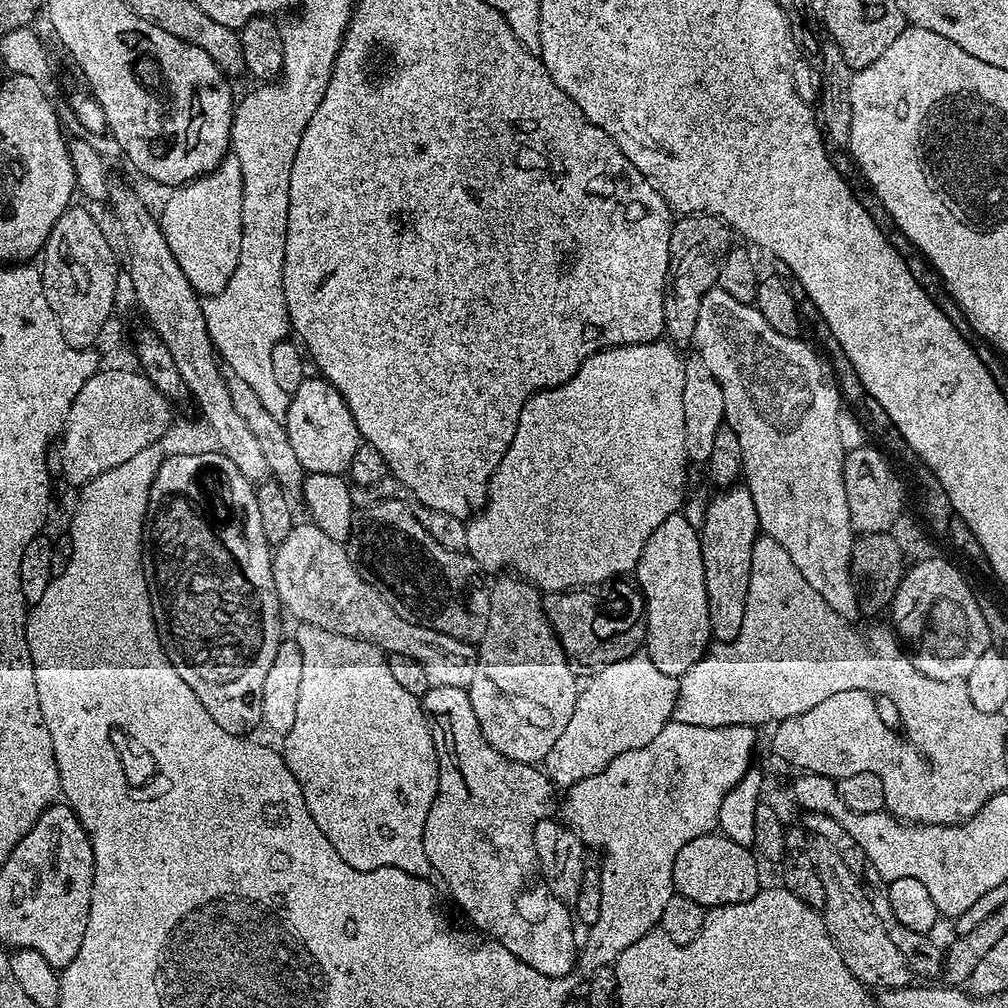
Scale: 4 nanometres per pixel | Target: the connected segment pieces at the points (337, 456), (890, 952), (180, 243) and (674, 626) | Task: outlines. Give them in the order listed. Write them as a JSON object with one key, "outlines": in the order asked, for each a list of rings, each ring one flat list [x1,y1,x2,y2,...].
{"outlines":[[[306,378,298,390,290,393,292,401,288,407,288,412,282,417,284,429,289,435,291,448,294,449,295,457,304,467,305,473,308,474,334,474,335,476,347,473,348,467,352,465,352,458,356,452,361,451,362,437,342,394,333,384,328,383,323,378]],[[823,842,815,845,814,859,826,894,822,919,828,937,838,946,838,954,842,954,842,962,846,962,850,974,869,990,909,987,914,977,906,966,906,958,902,958,886,930,882,930,882,922,878,922,874,910,870,910,870,902,864,896,860,881,853,878,846,862,842,862,836,851]],[[231,154,217,166,216,171,207,176,199,176,191,184,177,187,176,192,158,212,160,228,164,232,170,250,176,253,176,261,182,266,182,274,190,282,190,286,201,297,213,296,226,290,226,282,234,274,238,266,238,254,242,250,242,166,238,166,238,158]],[[684,516,666,517,649,536,647,533,634,569,635,576,646,601,646,655,662,674,679,678,703,658,714,640,697,525,692,525]]]}

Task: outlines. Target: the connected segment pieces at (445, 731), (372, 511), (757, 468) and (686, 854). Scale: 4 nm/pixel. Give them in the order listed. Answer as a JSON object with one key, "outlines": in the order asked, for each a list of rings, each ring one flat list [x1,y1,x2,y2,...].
{"outlines":[[[432,686,422,697,422,703,424,712,428,715,428,725,432,728,434,746,438,754,438,790,434,802,430,806,430,814,426,814,426,826,422,834,422,846,426,850,426,858,430,862,433,873,437,877,440,875,441,882,448,887,448,892,456,899,457,906,468,915,469,922,478,931,485,932,483,934,485,937,506,946,506,950,510,950,510,954,514,954,514,958,526,962,526,966,538,970,538,974,546,974,550,978,573,975,578,964,578,936,576,940,576,932,572,929,574,916,569,905,554,898,554,894,550,894,550,890,544,885,544,877,540,875,540,869,536,862,536,847,534,846,534,830,538,826,538,822,549,819,553,815,552,792,554,793,554,785,552,781,537,765,514,762,510,758,498,754,498,750,494,750,494,746,490,746,490,742,486,742,482,730,478,726,478,717,474,715,474,706,470,706,467,688]],[[380,500,377,504,361,507,355,513,354,520,352,532,346,541,350,562,363,580,370,582,370,586,374,586,374,590,378,590,378,594,382,594,382,598,386,598,386,602,390,602,390,606,402,614,402,618,418,626,450,634,450,638,469,642,479,642,483,638,486,618,490,618,490,588,487,583,484,585,485,573,472,556,467,552,451,552,438,546,438,542,434,542,434,538,422,530,411,507,397,500]],[[719,286,712,288,706,298,702,300,702,306,698,310,698,326,694,337,694,348,700,360,706,362,706,368,722,386,722,398,724,399,724,419,726,424,732,428,734,434,738,436,739,445,742,448,742,480,746,485,751,498,754,500,754,507,757,510,759,531,767,537,771,543,781,544,790,554,794,566,802,570,802,578,814,586,814,590,828,606,835,610,838,616,846,622,856,622,861,619,861,597,858,595,857,585,854,583,852,573,852,543,854,541,854,529,850,522,850,506,846,502,846,482,844,481,844,458,845,451,842,441,838,439,838,414,842,411,842,397,840,386,836,382,835,375,830,371,829,365,822,359,821,353,815,347,803,344,803,339,778,334,766,318,755,306,738,302,738,298,730,298,726,290]],[[723,834,699,836,678,850,678,858,674,858,672,887,679,895,694,898,694,902,706,910,746,902,762,890,759,866,751,847,738,845]]]}

